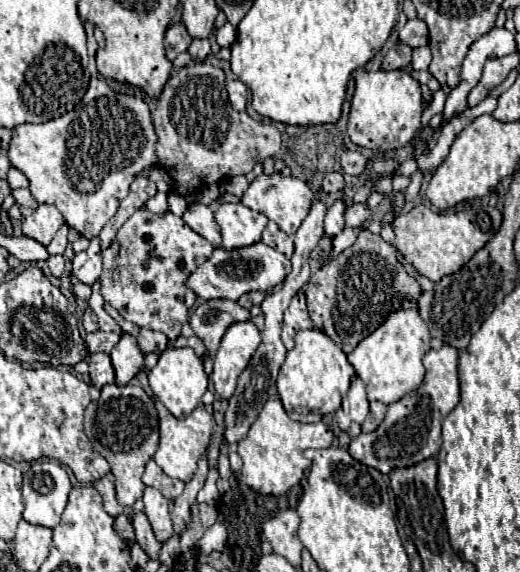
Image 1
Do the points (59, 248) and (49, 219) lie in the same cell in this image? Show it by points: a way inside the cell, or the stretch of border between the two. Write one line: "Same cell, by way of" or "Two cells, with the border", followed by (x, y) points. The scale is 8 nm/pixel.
Two cells, with the border (46, 247), (49, 246), (51, 240), (53, 240), (53, 238), (60, 232), (61, 226), (63, 226), (63, 224), (66, 223)

